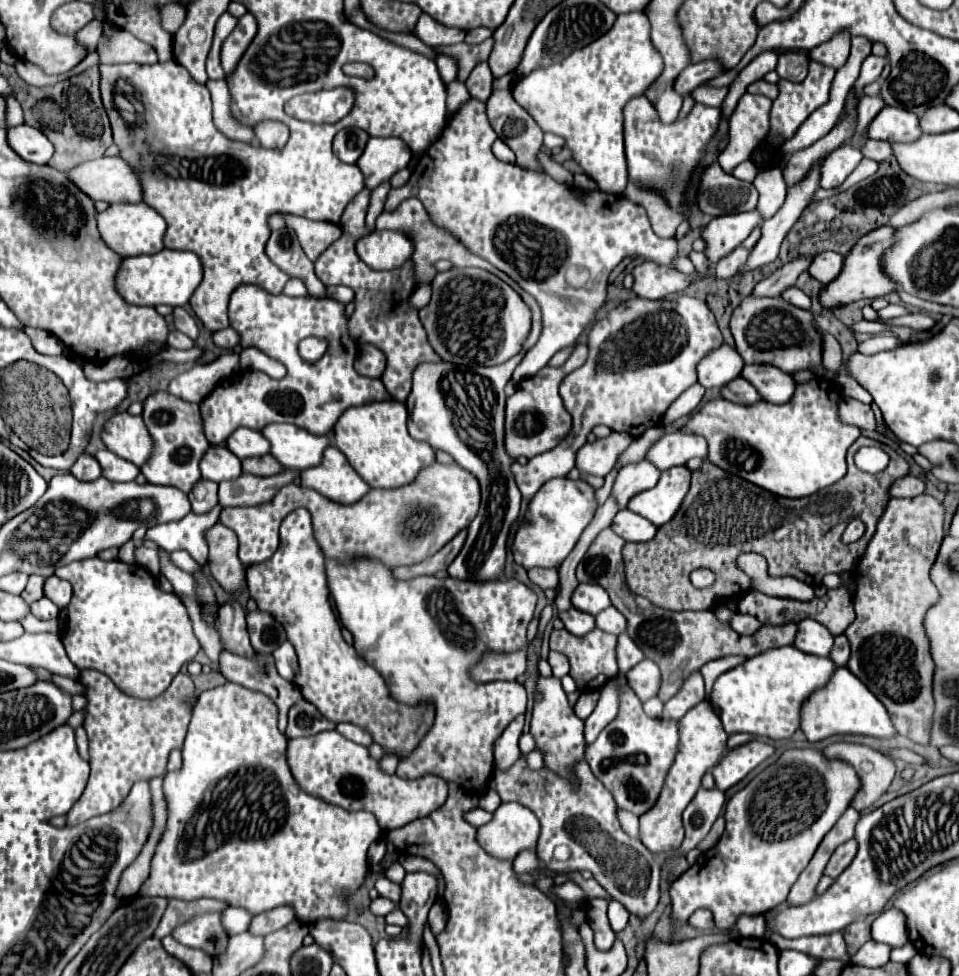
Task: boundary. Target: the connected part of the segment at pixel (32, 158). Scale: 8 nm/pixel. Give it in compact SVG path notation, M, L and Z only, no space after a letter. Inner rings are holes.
M27 124L9 128L7 142L23 160L33 164L47 164L55 152L49 138L41 130L31 128Z

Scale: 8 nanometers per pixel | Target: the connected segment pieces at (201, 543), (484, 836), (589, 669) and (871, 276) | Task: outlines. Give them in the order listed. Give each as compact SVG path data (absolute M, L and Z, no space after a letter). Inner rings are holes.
M215 506L211 512L207 512L203 516L189 512L181 520L175 520L169 524L157 524L157 526L149 528L149 530L153 530L149 540L157 542L157 546L169 554L175 550L185 550L193 556L195 562L199 562L203 566L209 556L205 532L219 520L219 512L221 512L221 506Z
M503 802L493 820L477 829L477 842L497 858L515 858L521 850L535 848L537 836L537 816L517 802Z
M599 628L591 630L591 634L585 634L585 636L573 636L567 630L553 630L551 632L551 650L565 654L569 658L569 664L571 664L569 674L575 678L575 682L579 684L581 690L589 688L601 674L603 674L603 684L605 684L619 672L619 668L617 668L617 636L607 634Z
M881 226L869 234L865 234L855 248L851 250L851 254L845 258L845 266L841 270L841 274L835 278L835 282L827 284L825 290L819 294L819 300L823 302L823 306L827 308L835 308L841 304L849 304L861 298L881 298L887 296L889 292L899 290L899 286L895 286L895 282L887 280L887 274L883 274L883 254L891 248L891 242L895 242L895 230L893 226Z

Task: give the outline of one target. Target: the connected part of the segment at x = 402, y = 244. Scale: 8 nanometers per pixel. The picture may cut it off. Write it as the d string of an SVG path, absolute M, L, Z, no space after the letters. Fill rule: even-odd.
M377 230L357 242L359 258L373 270L397 270L415 252L413 238L403 230Z

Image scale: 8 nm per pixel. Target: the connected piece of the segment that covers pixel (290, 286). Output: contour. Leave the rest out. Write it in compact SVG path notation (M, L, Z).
M291 278L283 290L287 296L307 296L307 286L299 278Z

